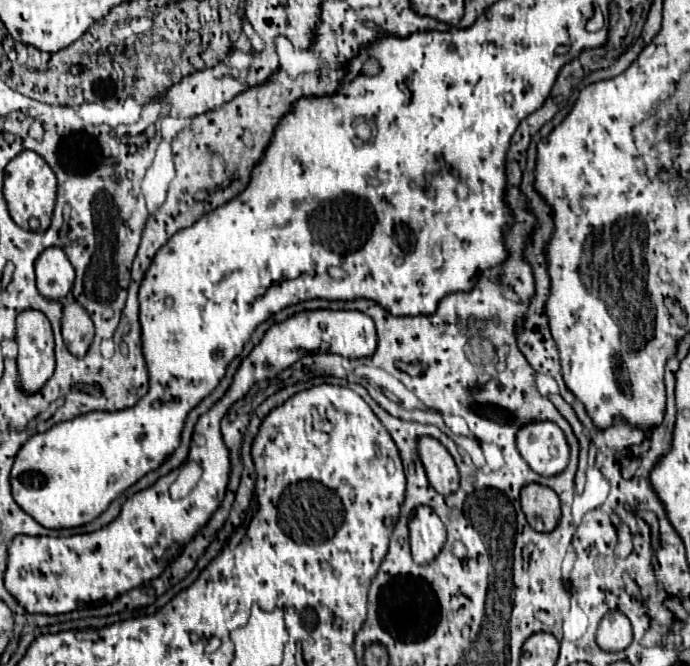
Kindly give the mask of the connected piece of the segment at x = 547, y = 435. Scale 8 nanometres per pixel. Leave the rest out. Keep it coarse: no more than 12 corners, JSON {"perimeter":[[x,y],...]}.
{"perimeter":[[554,422],[518,432],[518,450],[540,476],[560,474],[570,460]]}

